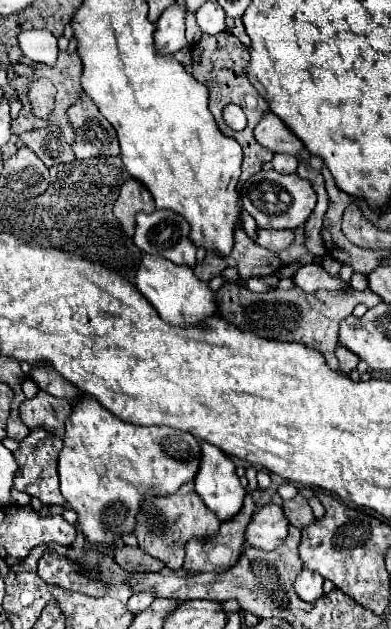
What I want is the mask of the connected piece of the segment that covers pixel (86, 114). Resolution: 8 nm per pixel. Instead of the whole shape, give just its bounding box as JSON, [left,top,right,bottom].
[68,93,120,159]

